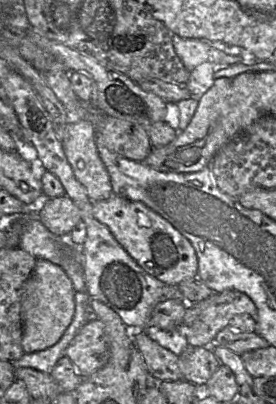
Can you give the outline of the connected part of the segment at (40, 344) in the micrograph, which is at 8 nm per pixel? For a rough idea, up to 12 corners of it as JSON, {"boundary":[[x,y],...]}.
{"boundary":[[37,259],[22,294],[24,353],[60,340],[75,313],[63,268]]}

